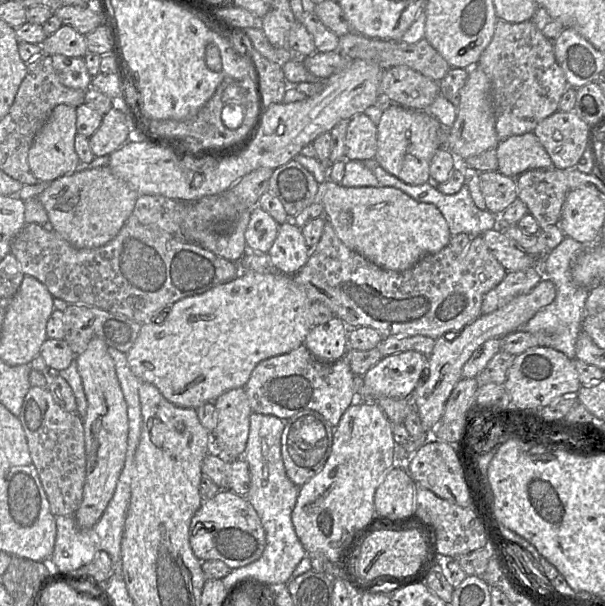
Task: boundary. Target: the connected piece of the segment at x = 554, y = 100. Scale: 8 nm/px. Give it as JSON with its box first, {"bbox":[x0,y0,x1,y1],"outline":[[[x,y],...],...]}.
{"bbox":[476,19,569,141],"outline":[[[498,19],[493,37],[476,65],[484,71],[490,82],[495,129],[500,141],[513,135],[533,132],[539,122],[558,111],[561,97],[569,87],[564,71],[556,61],[553,41],[546,38],[532,21],[509,23]]]}

